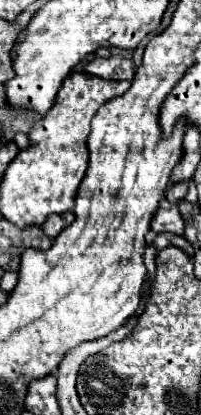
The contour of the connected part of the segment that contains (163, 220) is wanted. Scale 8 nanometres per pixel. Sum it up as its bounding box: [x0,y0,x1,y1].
[151,205,183,235]

